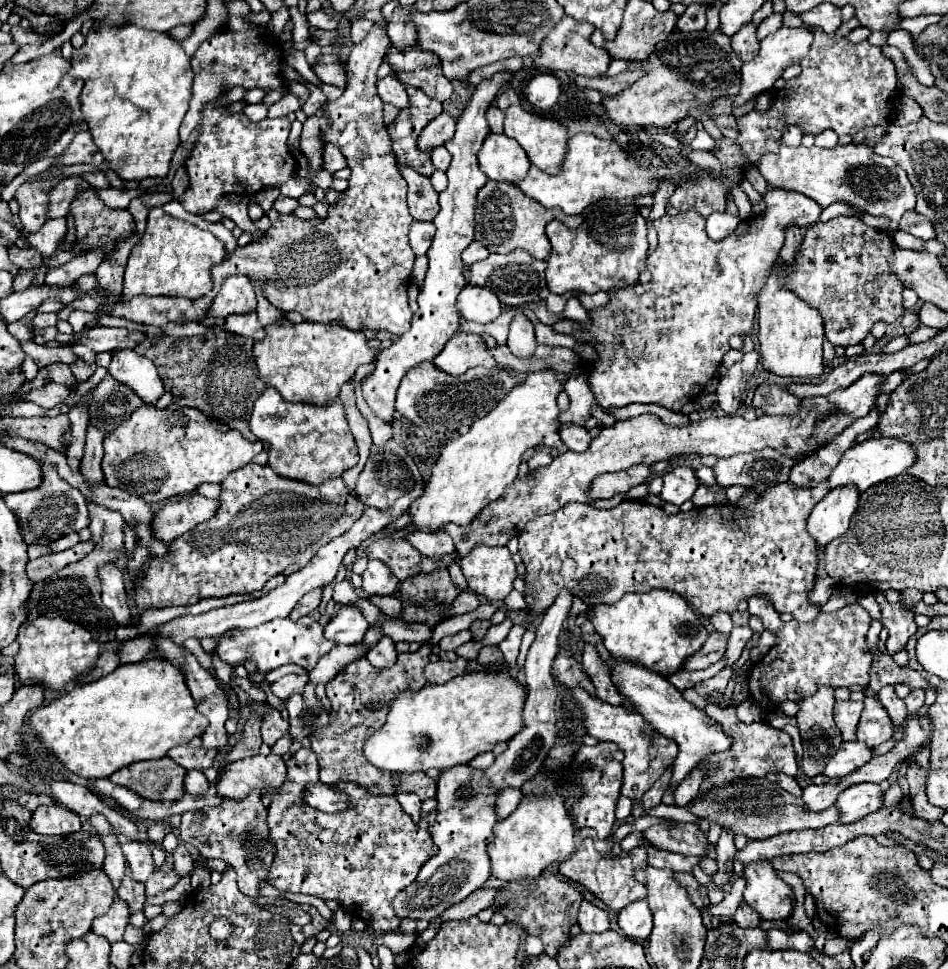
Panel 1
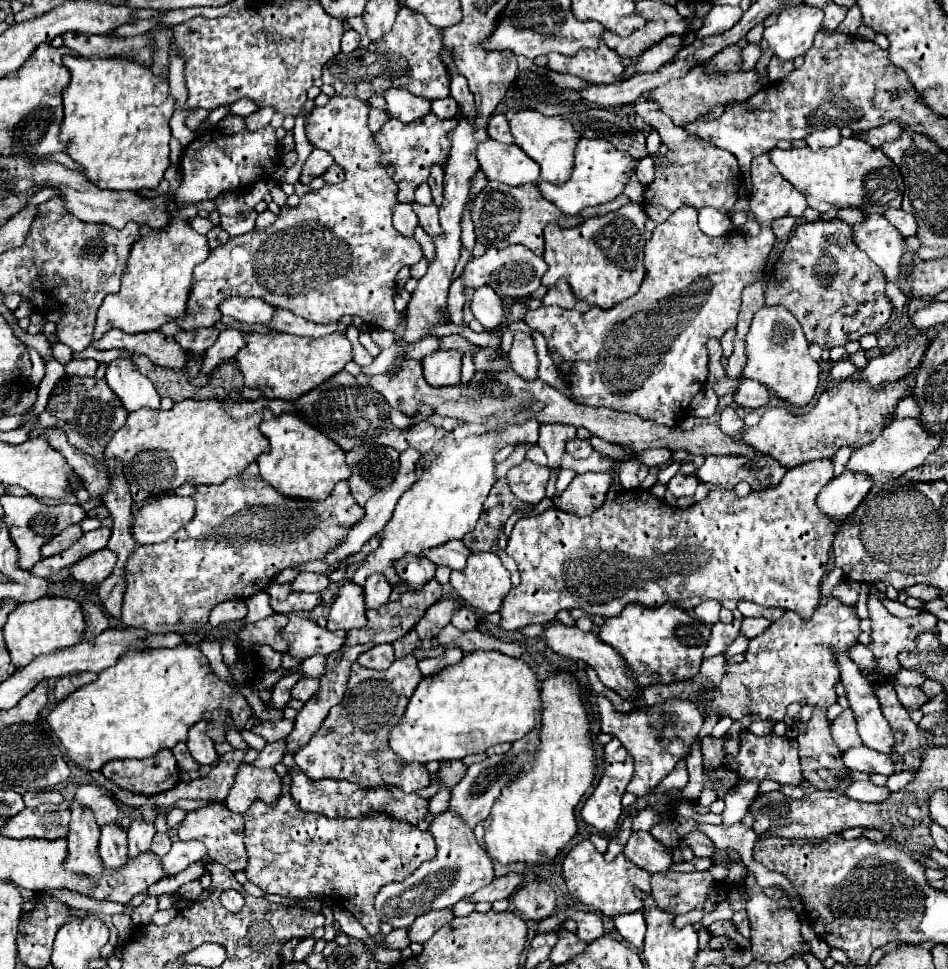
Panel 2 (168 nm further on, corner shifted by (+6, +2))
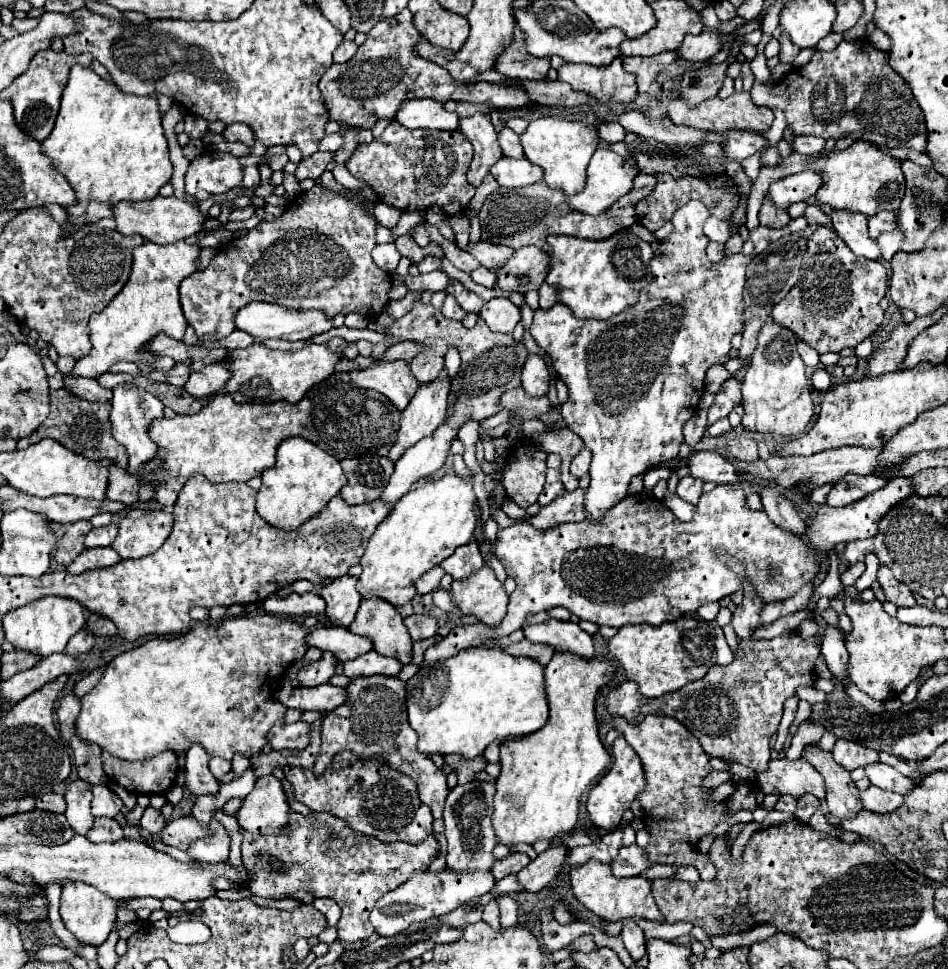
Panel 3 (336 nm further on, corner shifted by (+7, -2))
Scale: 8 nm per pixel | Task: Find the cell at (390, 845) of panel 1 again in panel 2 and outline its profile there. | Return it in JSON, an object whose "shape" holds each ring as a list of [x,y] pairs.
{"shape":[[[291,775],[283,777],[283,791],[277,805],[263,805],[255,801],[251,811],[243,815],[245,819],[245,849],[247,849],[247,869],[245,875],[265,893],[275,893],[301,901],[307,895],[325,895],[337,907],[349,911],[371,937],[379,935],[379,919],[373,907],[375,893],[393,881],[403,881],[409,877],[423,861],[435,857],[435,841],[429,831],[421,831],[413,825],[389,819],[383,813],[373,813],[361,819],[329,819],[319,813],[307,813],[295,805],[289,793]]]}

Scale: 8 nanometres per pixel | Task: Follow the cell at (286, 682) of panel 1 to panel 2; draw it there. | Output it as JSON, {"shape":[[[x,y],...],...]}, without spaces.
{"shape":[[[303,677],[291,691],[293,699],[299,699],[299,701],[309,701],[311,697],[315,697],[319,691],[319,679],[311,679],[311,677]]]}

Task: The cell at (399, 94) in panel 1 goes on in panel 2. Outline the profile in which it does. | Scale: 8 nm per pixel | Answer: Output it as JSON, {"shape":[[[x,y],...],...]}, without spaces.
{"shape":[[[389,89],[385,93],[385,101],[391,115],[397,117],[401,123],[413,123],[431,113],[431,101],[407,93],[405,89]]]}

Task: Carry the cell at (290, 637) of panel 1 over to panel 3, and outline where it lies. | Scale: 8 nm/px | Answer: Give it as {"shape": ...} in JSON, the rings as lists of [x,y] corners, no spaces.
{"shape":[[[318,627],[306,635],[306,643],[320,651],[330,651],[338,661],[348,661],[372,651],[372,641],[350,633],[344,627]]]}

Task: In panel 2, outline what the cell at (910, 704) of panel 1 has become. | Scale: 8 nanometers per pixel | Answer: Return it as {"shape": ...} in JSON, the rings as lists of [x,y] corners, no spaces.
{"shape":[[[895,683],[893,687],[895,687],[899,701],[907,709],[919,709],[921,705],[925,705],[929,701],[929,697],[925,695],[925,691],[921,687],[905,687],[905,685],[899,685],[899,683]]]}

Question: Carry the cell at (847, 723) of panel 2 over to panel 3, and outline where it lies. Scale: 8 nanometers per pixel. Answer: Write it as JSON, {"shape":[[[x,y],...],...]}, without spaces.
{"shape":[[[836,741],[832,749],[832,757],[848,771],[878,761],[878,753],[874,753],[874,749],[866,749],[864,745],[858,745],[858,741]]]}

